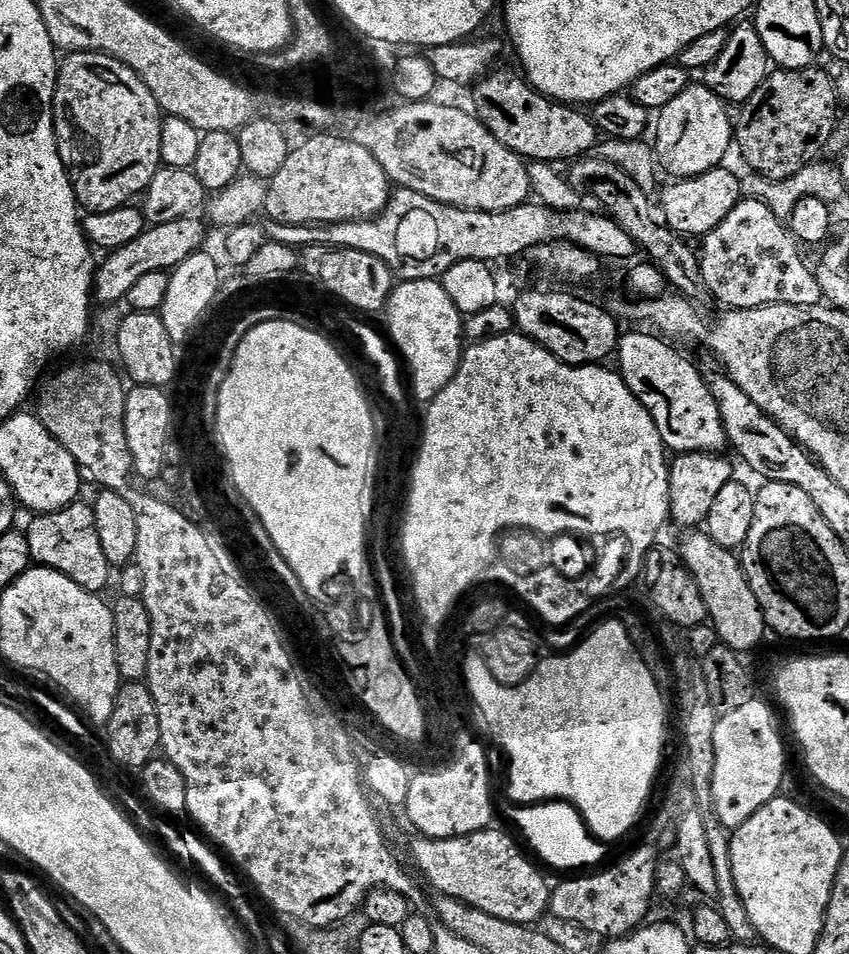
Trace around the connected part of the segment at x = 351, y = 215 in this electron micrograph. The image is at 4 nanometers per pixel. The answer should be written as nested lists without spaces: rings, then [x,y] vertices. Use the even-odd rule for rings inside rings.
[[[318,132],[316,136],[289,153],[284,166],[270,180],[265,215],[273,223],[286,225],[323,226],[344,220],[371,219],[384,211],[392,193],[392,183],[382,166],[364,148],[351,139],[330,132]]]

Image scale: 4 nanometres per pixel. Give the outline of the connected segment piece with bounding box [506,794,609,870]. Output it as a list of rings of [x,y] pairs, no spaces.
[[[507,794],[508,816],[528,835],[532,848],[540,852],[544,860],[549,860],[556,868],[572,870],[572,860],[584,860],[588,852],[592,852],[592,860],[584,860],[584,870],[596,870],[605,863],[608,856],[608,842],[595,832],[586,822],[586,814],[573,803],[564,801],[548,800],[546,803],[534,805],[523,804],[518,801],[514,794]]]

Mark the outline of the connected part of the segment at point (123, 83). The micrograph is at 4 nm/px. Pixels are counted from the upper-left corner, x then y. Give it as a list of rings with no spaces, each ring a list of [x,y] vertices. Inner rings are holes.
[[[73,52],[65,55],[56,73],[56,97],[52,103],[52,115],[56,118],[56,144],[60,148],[60,157],[65,168],[68,169],[68,175],[72,178],[72,188],[76,191],[76,199],[81,209],[88,212],[112,212],[115,208],[123,208],[129,202],[135,201],[132,199],[136,195],[139,197],[148,191],[153,178],[162,167],[160,151],[165,117],[160,111],[154,94],[150,94],[146,82],[142,82],[142,78],[138,78],[138,74],[130,70],[130,66],[118,62],[112,56],[104,56],[101,52]]]

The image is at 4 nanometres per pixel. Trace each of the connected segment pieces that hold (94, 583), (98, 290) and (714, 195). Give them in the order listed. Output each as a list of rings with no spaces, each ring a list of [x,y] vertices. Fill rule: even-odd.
[[[77,502],[57,512],[37,515],[33,520],[36,521],[26,528],[33,561],[66,574],[66,578],[78,582],[78,586],[87,592],[103,593],[108,584],[110,565],[102,550],[102,538],[98,538],[95,508]]]
[[[189,218],[165,224],[153,224],[145,227],[144,233],[134,242],[126,242],[118,250],[107,253],[102,263],[96,270],[96,282],[94,285],[94,300],[97,305],[116,304],[123,301],[130,294],[130,289],[140,281],[146,274],[155,272],[171,273],[173,268],[177,268],[186,258],[190,258],[194,253],[201,251],[204,244],[204,224],[200,218]]]
[[[724,167],[715,168],[706,174],[691,176],[685,180],[673,179],[672,184],[664,188],[664,193],[658,200],[658,208],[662,213],[662,220],[673,232],[684,238],[703,238],[718,226],[738,206],[742,199],[741,181]],[[664,211],[664,214],[663,212]]]

